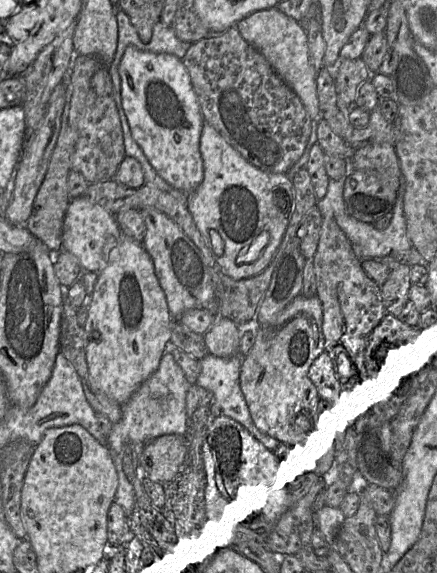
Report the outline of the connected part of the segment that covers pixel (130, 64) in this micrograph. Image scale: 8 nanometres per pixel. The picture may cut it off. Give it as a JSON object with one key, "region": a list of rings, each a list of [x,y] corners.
{"region":[[[130,45],[124,51],[118,73],[122,108],[132,137],[162,179],[187,195],[194,192],[204,179],[200,138],[205,120],[182,59]]]}

